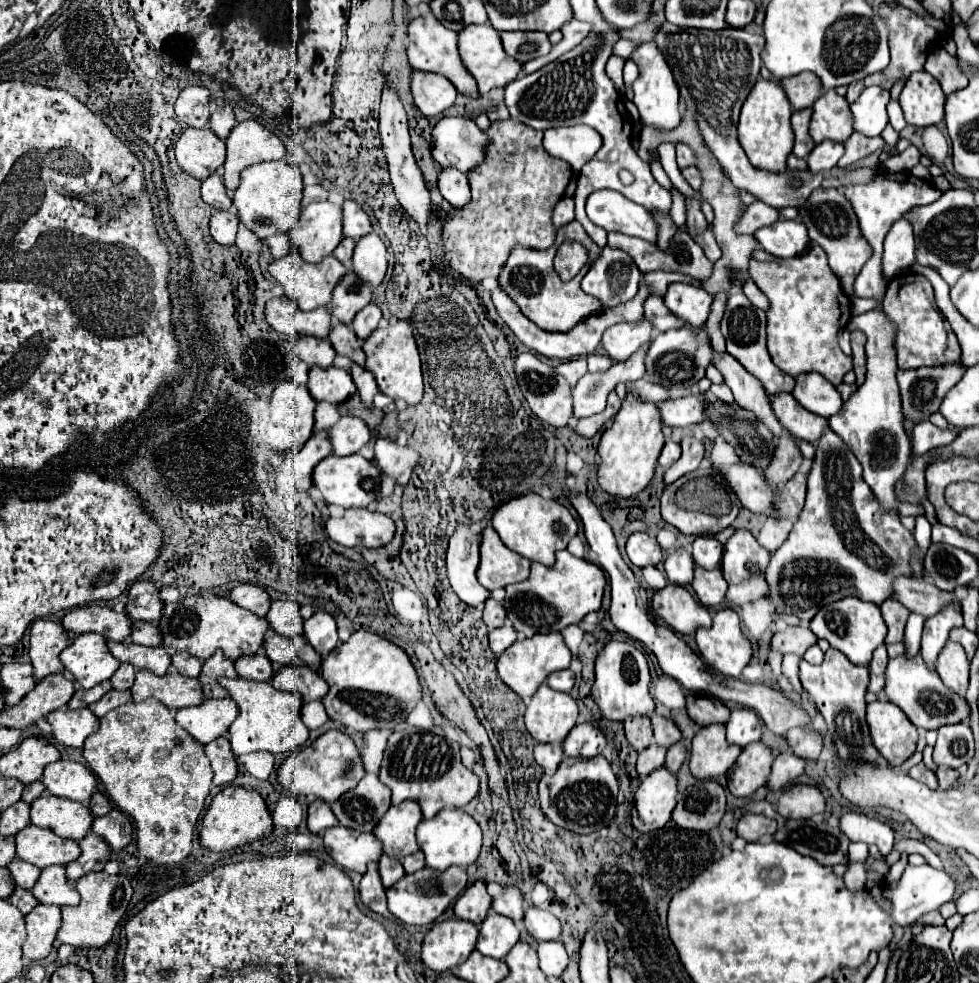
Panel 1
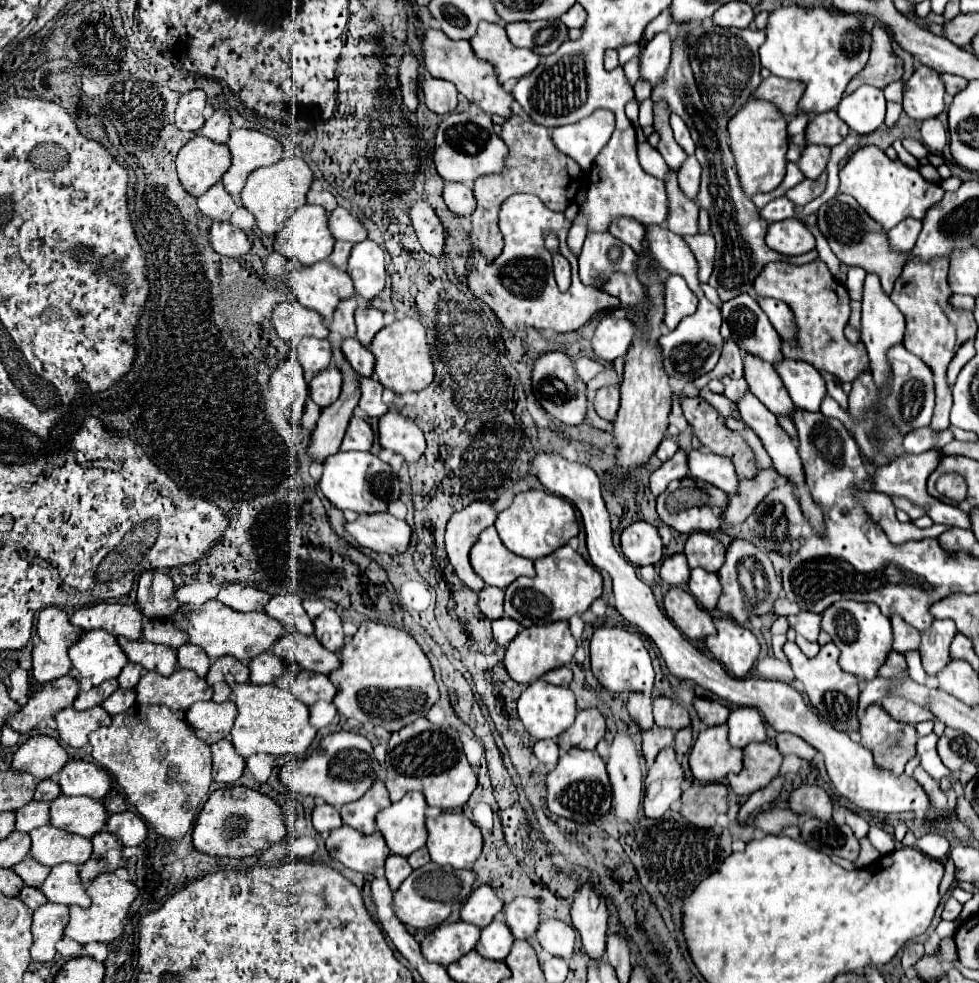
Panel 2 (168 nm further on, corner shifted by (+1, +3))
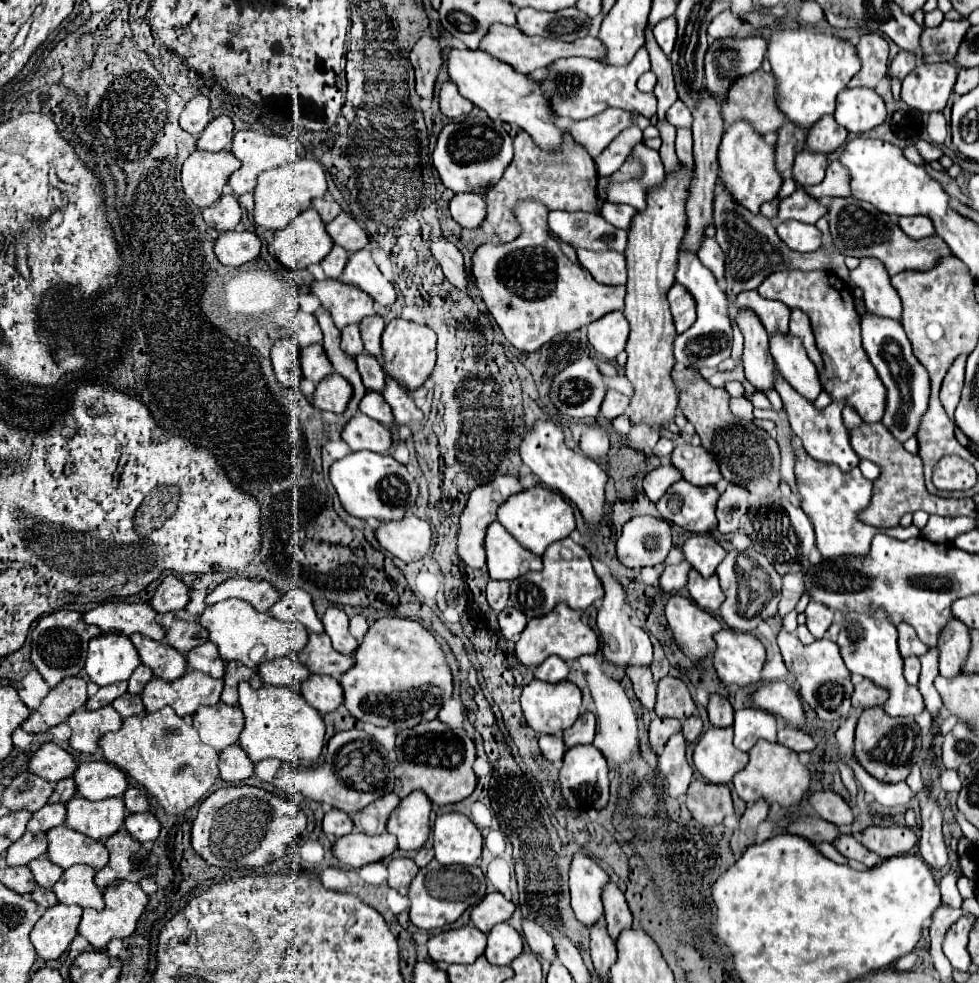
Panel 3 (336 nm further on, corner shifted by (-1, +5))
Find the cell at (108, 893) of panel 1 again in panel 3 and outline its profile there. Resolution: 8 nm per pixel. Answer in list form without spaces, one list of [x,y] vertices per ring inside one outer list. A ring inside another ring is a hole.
[[[117,881],[105,889],[105,909],[95,913],[91,909],[83,911],[83,919],[79,923],[79,935],[83,935],[95,949],[105,949],[111,939],[123,939],[133,935],[141,913],[145,911],[149,897],[137,883],[131,881]]]

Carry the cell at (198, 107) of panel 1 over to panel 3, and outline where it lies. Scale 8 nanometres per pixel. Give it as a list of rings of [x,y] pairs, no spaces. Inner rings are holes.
[[[197,95],[195,99],[191,99],[179,119],[181,127],[191,133],[191,135],[201,135],[201,131],[207,127],[209,123],[209,99],[205,95]]]

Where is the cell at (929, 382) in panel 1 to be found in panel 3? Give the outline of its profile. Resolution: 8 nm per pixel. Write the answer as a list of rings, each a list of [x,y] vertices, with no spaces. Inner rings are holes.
[[[865,313],[863,321],[861,321],[861,329],[863,329],[863,347],[865,347],[873,367],[877,369],[883,385],[889,391],[883,425],[891,431],[891,435],[897,441],[903,443],[917,433],[919,421],[921,421],[923,413],[927,411],[927,397],[929,397],[927,369],[923,369],[923,365],[917,361],[917,357],[913,357],[909,339],[899,321]]]

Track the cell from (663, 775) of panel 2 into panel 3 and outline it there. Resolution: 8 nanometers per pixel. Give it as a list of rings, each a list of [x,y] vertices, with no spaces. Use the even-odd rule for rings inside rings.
[[[677,733],[667,741],[663,753],[659,755],[659,773],[663,773],[665,777],[667,795],[675,799],[687,793],[687,787],[693,775],[693,769],[685,757],[685,751],[687,751],[687,741],[681,733]]]

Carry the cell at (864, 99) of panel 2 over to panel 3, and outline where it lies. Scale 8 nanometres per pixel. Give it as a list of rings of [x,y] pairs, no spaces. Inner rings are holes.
[[[855,87],[855,89],[843,89],[843,93],[839,93],[833,117],[847,131],[865,133],[881,125],[887,117],[887,111],[883,99],[873,89]]]

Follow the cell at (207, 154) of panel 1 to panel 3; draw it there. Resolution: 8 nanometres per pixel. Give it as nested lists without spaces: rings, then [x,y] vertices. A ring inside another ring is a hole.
[[[195,151],[185,159],[181,169],[183,191],[199,209],[207,209],[223,195],[223,187],[239,167],[239,159],[229,151]]]

